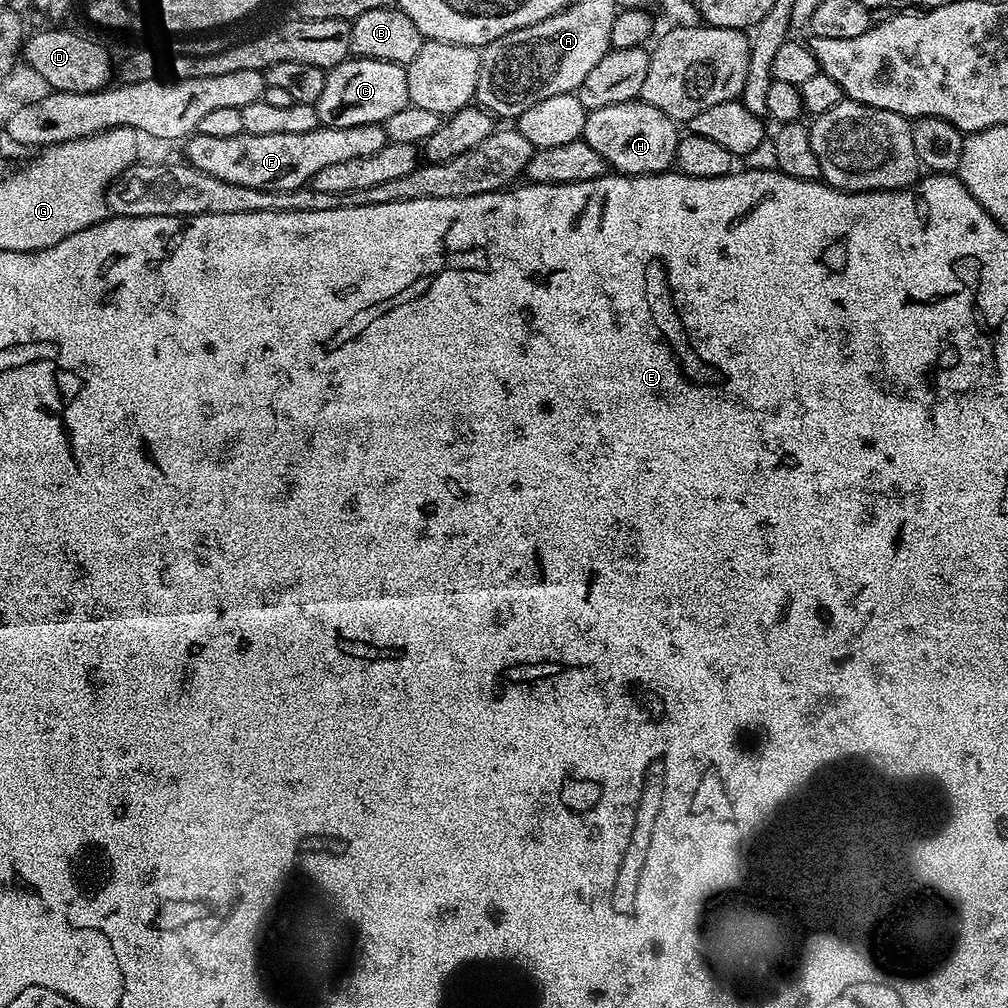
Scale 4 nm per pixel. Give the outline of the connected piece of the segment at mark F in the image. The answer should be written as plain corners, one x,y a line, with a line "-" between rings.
367,124
366,126
346,126
345,128
325,128
323,126
308,130
306,134
254,134
239,132
232,138
210,138
199,134
187,141
187,163
194,165
206,174
214,174
214,178
222,178
222,182
234,182
234,186
250,186
253,190
294,190
303,188
318,174
318,170
326,170
326,166
334,166
338,162
350,162
350,158
366,158
370,154
378,154
389,143
383,124

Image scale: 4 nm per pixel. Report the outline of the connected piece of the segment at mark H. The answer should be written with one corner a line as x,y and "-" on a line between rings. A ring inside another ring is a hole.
639,98
618,102
614,106
602,106
591,109
585,118
585,128
582,139
598,154
613,173
622,176
645,176
669,171
676,162
676,147
681,138
681,133
676,132
677,121
671,120
662,110
650,106
645,100

